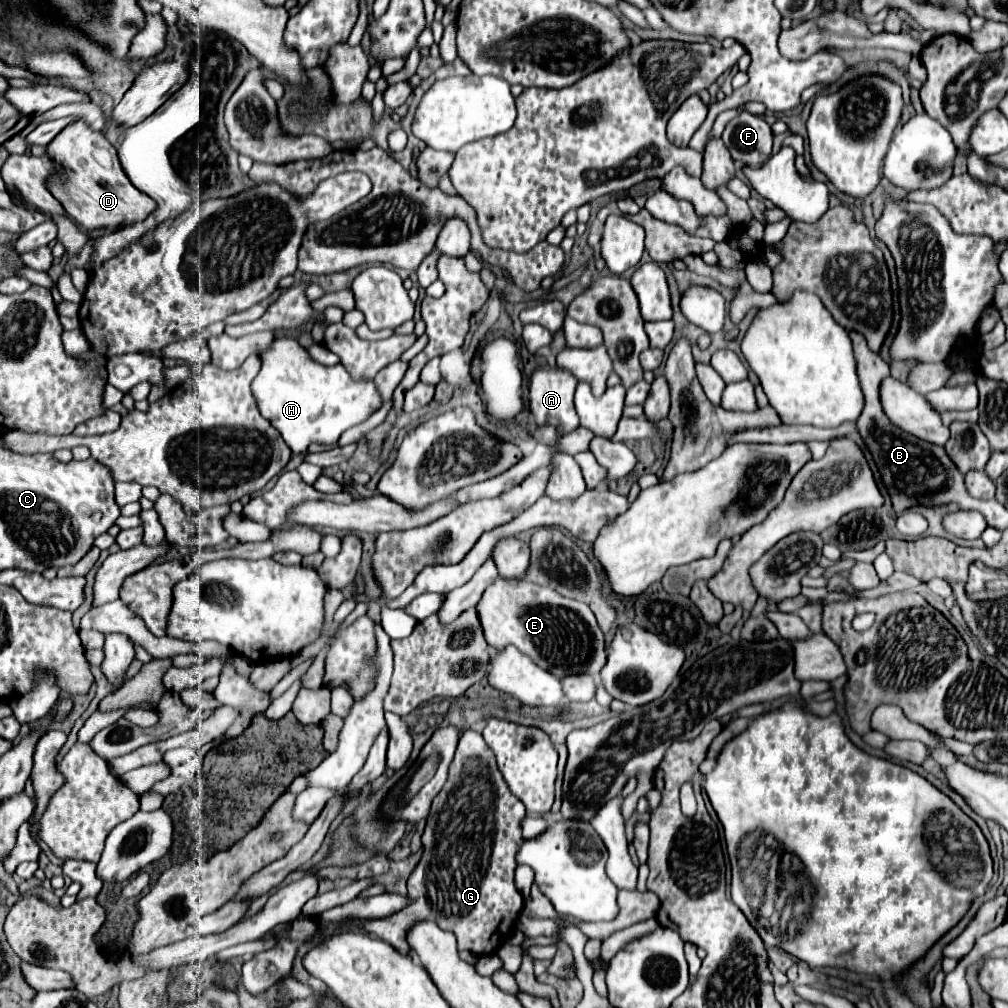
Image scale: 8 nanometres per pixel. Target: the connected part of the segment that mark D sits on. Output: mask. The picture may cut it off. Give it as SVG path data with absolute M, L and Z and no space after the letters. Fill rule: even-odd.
M82 119L70 123L48 145L48 155L64 165L66 179L52 179L50 191L64 203L70 219L74 219L84 231L116 231L144 221L158 201L140 191L128 179L116 147L106 139L102 131L90 129Z

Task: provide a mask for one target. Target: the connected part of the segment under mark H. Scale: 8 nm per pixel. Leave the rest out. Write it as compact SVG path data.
M288 337L276 339L272 347L260 357L262 357L262 369L252 381L252 393L258 399L262 417L268 419L272 427L280 431L282 439L294 453L306 453L310 443L334 445L346 429L364 423L370 415L374 415L382 407L382 395L374 379L354 379L344 365L326 367L320 363L312 363L312 359L306 355L306 349L294 339Z

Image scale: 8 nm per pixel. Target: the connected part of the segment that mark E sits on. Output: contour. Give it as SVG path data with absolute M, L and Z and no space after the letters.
M498 577L496 583L484 591L478 603L478 615L482 617L484 635L490 647L502 651L508 645L514 645L554 677L562 679L564 675L580 673L598 675L606 663L604 633L592 609L550 587L540 587L532 581L510 583L508 579Z

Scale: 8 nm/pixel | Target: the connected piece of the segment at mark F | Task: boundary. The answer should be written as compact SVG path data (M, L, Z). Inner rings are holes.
M744 111L736 119L728 121L722 141L736 161L744 161L746 165L760 165L770 157L772 129L760 115Z

